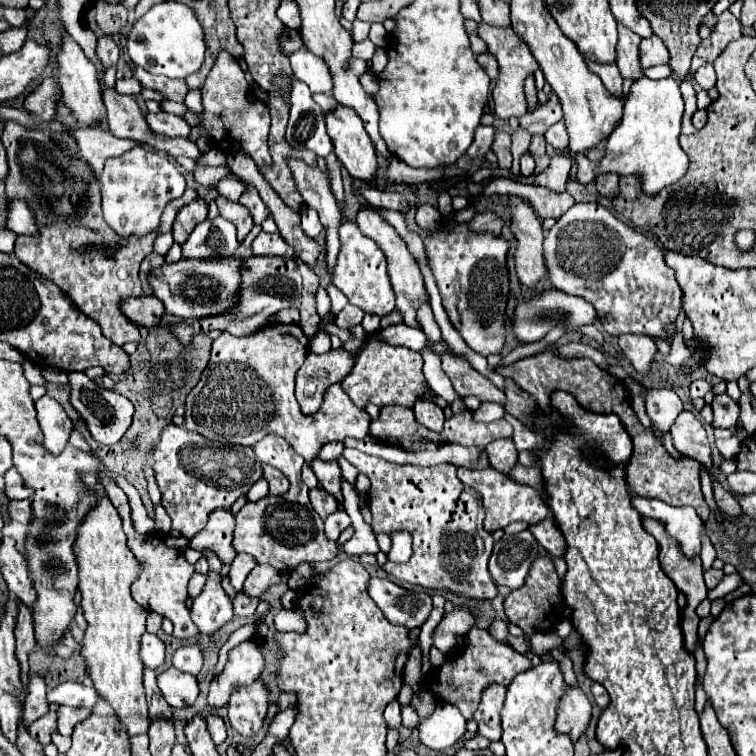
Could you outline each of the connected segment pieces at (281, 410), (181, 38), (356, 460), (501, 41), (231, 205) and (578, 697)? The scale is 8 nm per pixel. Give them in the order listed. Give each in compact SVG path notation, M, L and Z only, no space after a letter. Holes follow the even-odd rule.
M278 324L278 326L268 326L262 328L258 332L254 332L252 336L232 336L228 332L222 332L214 344L212 344L212 356L210 356L210 364L208 370L204 370L200 382L194 386L194 390L188 394L186 398L186 428L192 432L198 432L202 436L206 436L208 440L212 438L220 438L220 442L232 442L232 444L246 444L246 446L254 446L260 438L264 438L264 434L284 434L284 438L292 444L292 448L306 458L306 462L314 460L322 446L332 442L332 440L344 440L344 438L364 438L368 434L368 426L370 426L370 416L366 414L366 410L360 410L358 406L352 406L352 402L348 402L348 394L344 394L344 390L340 388L340 384L332 384L324 395L324 402L318 408L318 412L314 414L302 414L298 400L294 396L294 378L296 378L296 370L302 366L304 358L308 352L308 338L302 332L302 328L298 324ZM252 400L272 400L272 402L258 402L262 404L260 410L256 408L254 412L250 412L248 408L252 408ZM270 406L272 414L266 412L266 408Z
M160 2L134 22L128 34L126 52L136 66L148 70L150 74L164 74L168 78L188 78L190 74L200 70L204 62L204 28L196 18L196 12L186 4Z
M345 448L342 456L372 482L368 492L374 516L372 530L386 534L406 530L412 534L412 558L408 564L386 562L384 570L388 574L410 584L446 590L466 598L496 596L496 584L488 572L488 558L492 554L494 540L482 530L484 508L480 506L480 494L458 480L454 466L422 468L394 464L352 448Z
M480 24L478 28L480 36L488 44L488 52L492 52L500 64L500 74L496 80L496 86L492 90L492 98L496 104L496 116L498 118L512 118L512 116L522 116L526 114L526 96L524 96L524 80L528 74L538 70L538 64L534 58L530 58L530 50L522 38L518 38L510 28L494 28L490 24Z
M218 196L216 198L216 204L218 204L218 210L220 210L220 216L226 218L226 220L230 220L230 222L234 222L234 226L238 228L238 240L242 242L246 238L246 234L254 226L248 208L244 208L238 202L232 202L232 200L224 198L224 196Z
M568 688L568 694L560 700L556 730L568 734L576 742L588 728L592 718L592 706L580 688Z

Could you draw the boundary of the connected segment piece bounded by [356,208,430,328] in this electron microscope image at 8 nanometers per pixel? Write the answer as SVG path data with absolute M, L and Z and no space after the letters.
M362 208L358 212L356 222L358 222L358 228L380 246L380 250L384 252L384 256L388 260L388 274L390 274L390 280L392 280L392 286L394 286L394 294L396 294L396 308L400 310L400 314L404 318L404 324L408 324L412 328L420 328L420 324L416 320L416 312L418 312L422 302L430 300L430 296L428 296L428 292L424 288L422 272L420 272L418 264L414 262L414 256L410 254L406 242L398 236L398 232L374 208Z

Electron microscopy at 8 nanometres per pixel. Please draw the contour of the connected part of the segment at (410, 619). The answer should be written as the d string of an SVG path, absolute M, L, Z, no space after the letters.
M372 578L368 592L392 624L420 628L432 612L432 596L422 590L408 590L388 578Z

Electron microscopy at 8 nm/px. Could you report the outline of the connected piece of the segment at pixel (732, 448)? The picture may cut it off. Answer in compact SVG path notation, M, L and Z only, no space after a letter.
M732 436L728 440L716 440L716 446L724 458L734 458L736 450L740 450L740 440L738 436Z

